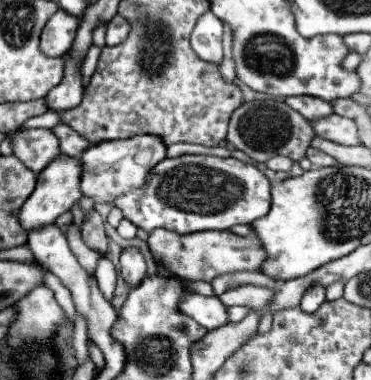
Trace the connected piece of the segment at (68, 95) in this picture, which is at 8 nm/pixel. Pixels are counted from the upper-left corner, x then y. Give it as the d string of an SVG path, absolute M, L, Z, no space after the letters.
M71 53L63 55L63 61L65 61L63 81L47 93L47 105L51 111L71 109L71 107L79 105L81 95L83 95L83 75L81 75L83 63L79 63L75 57L71 57Z

